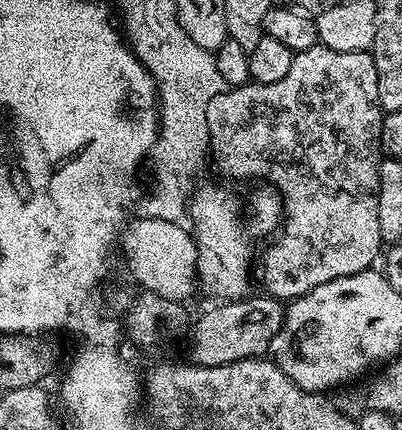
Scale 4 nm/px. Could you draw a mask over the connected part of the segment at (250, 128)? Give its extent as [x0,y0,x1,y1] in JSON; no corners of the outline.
[206,43,384,302]

